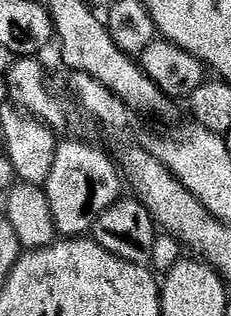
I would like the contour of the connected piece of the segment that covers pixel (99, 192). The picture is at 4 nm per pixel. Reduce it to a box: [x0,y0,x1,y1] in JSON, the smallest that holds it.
[44,139,124,237]

